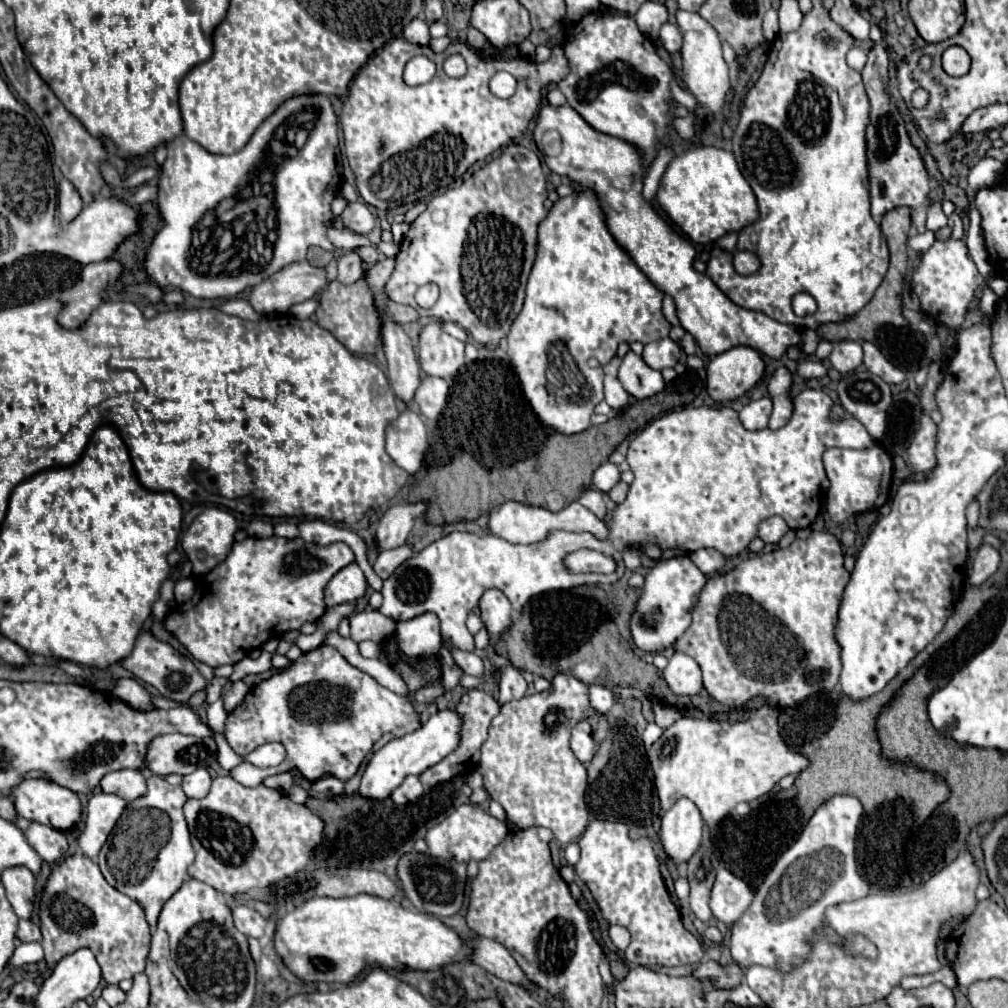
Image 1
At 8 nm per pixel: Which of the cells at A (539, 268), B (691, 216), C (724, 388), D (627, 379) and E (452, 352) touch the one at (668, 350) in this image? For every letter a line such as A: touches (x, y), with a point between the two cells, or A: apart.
A: touches (657, 340)
B: apart
C: apart
D: touches (648, 364)
E: apart

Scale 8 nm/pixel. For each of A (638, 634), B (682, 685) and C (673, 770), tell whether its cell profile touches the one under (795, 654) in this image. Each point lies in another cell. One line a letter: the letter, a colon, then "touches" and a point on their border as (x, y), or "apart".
A: touches (691, 612)
B: touches (696, 661)
C: touches (773, 706)

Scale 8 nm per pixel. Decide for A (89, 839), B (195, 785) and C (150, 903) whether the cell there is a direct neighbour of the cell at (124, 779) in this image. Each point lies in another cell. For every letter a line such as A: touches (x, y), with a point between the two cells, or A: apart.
A: touches (113, 793)
B: apart
C: touches (143, 793)

